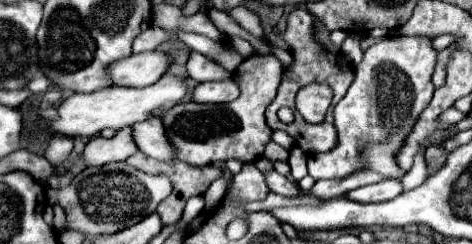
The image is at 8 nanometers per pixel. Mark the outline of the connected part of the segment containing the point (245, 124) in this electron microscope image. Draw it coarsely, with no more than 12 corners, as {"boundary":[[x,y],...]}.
{"boundary":[[249,56],[229,104],[163,112],[179,160],[201,168],[263,156],[283,64]]}

